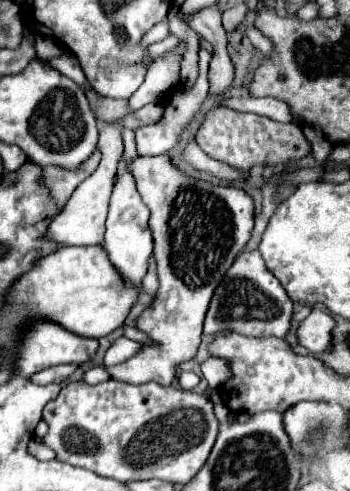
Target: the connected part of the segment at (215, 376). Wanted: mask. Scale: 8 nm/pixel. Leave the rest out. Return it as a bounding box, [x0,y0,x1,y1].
[200,357,230,389]

